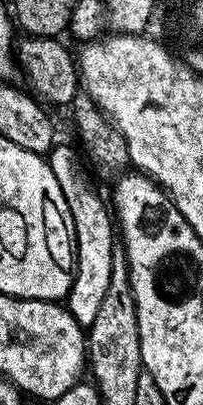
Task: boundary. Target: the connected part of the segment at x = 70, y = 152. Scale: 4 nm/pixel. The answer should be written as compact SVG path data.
M53 143L52 150L46 159L50 170L54 170L54 178L58 178L58 186L62 186L62 198L66 198L66 206L70 206L76 235L74 275L72 288L66 297L66 307L79 324L87 326L94 322L94 318L98 314L98 306L102 306L102 298L106 298L106 286L110 286L110 270L114 255L114 249L112 249L114 216L106 200L106 205L104 205L103 198L96 193L96 188L92 185L94 176L81 149L76 146L71 148L68 144L60 143Z

